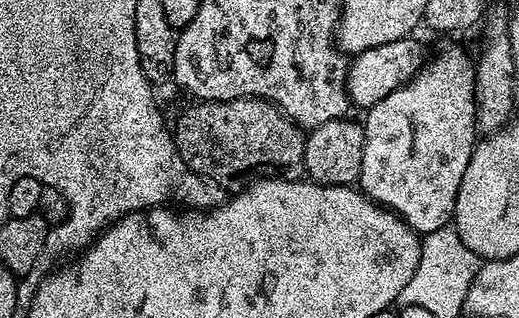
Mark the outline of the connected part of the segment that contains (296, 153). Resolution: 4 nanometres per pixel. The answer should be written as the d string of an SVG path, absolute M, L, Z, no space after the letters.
M240 97L239 99L231 99L230 101L197 101L193 103L190 109L185 109L181 113L181 118L177 121L177 130L172 130L171 136L177 142L177 154L183 159L183 163L193 173L199 174L200 177L207 181L214 181L220 188L226 191L237 191L242 188L243 181L240 177L245 177L248 173L257 173L253 175L264 175L266 177L282 177L288 181L299 181L306 176L305 171L305 138L306 130L302 129L288 117L284 111L274 105L272 101L265 100L264 97Z

